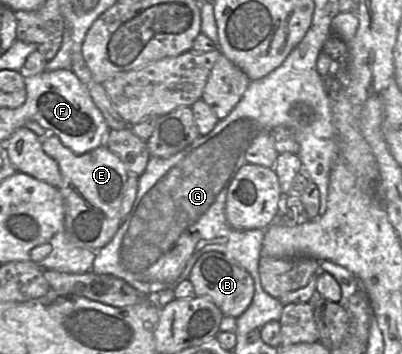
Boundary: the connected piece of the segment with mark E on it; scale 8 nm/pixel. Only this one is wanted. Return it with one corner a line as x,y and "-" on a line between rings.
47,134
41,143
43,151
59,166
61,182
58,189
65,209
66,236
81,248
98,251
111,241
121,226
120,206
128,179
124,164
105,145
76,154
54,134

